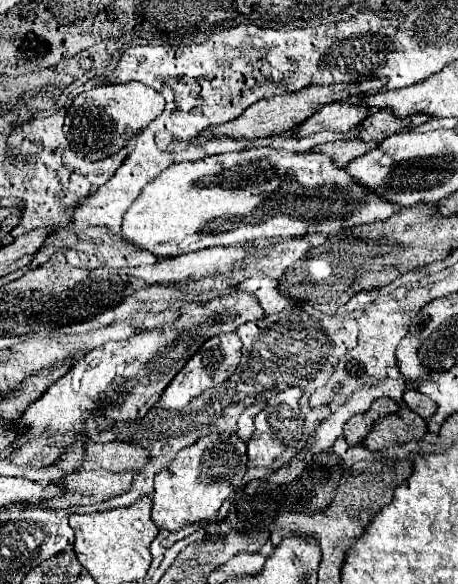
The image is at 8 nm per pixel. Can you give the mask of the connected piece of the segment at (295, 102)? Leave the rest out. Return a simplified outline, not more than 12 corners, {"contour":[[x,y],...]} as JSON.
{"contour":[[379,80],[307,86],[249,106],[239,118],[207,128],[209,138],[253,140],[283,134],[313,112]]}

